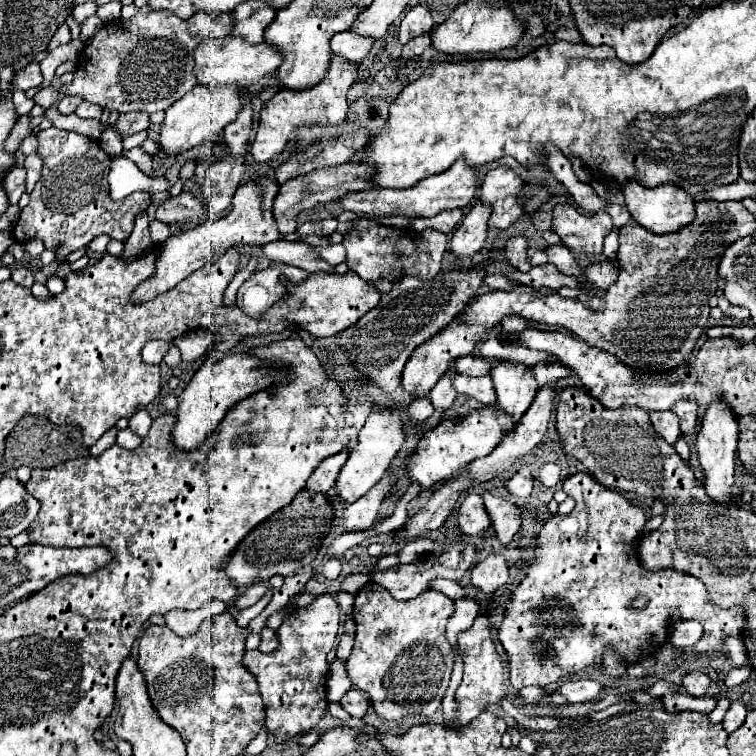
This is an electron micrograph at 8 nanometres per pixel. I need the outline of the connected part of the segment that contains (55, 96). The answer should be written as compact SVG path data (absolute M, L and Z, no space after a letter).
M47 87L47 89L39 91L39 93L33 97L33 101L35 101L37 105L41 105L43 109L49 109L51 105L55 105L55 103L59 101L59 93L57 93L53 87Z

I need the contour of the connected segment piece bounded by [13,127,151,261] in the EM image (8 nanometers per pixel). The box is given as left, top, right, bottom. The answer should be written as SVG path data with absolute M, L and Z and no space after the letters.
M49 127L37 133L37 141L37 153L43 159L43 173L31 191L29 205L19 213L19 221L13 229L15 239L41 239L47 249L55 249L55 261L63 261L79 247L87 247L89 241L101 233L117 241L129 239L135 217L147 211L151 195L131 193L121 201L113 201L107 185L109 155L89 137Z

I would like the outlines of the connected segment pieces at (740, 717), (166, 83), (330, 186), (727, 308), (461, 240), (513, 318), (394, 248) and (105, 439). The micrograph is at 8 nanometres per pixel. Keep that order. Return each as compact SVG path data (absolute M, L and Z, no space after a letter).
M741 701L731 703L731 707L727 709L725 719L723 719L725 731L727 731L727 733L733 733L735 729L739 729L739 725L743 725L743 721L745 721L745 713L747 713L745 703L741 703Z
M145 5L131 19L107 23L93 35L79 56L75 79L69 85L59 85L59 93L79 95L89 103L119 113L165 111L197 85L195 77L191 77L191 53L195 45L203 39L227 37L232 30L231 13L209 19L207 13L197 11L191 19L183 21L165 11L151 11Z
M343 163L337 167L327 167L327 169L317 169L311 171L307 175L289 179L285 185L281 185L275 203L273 203L273 217L277 221L277 227L281 233L293 233L295 231L295 219L297 213L303 209L311 209L317 203L327 203L327 201L335 201L337 197L341 197L347 191L363 191L363 189L371 189L377 187L371 179L375 175L375 165L353 165L353 163Z
M723 295L719 297L719 307L721 307L721 311L723 311L725 315L729 315L729 317L735 317L735 319L747 319L747 317L749 317L748 309L731 305Z
M475 203L471 211L463 217L461 225L451 233L449 251L457 259L475 257L481 251L483 241L487 237L487 209L485 205Z
M505 315L503 321L501 321L501 325L503 325L505 331L519 333L519 329L525 329L527 327L527 321L523 317L519 317L519 315Z
M355 219L355 227L343 235L343 247L347 247L347 259L351 271L361 279L375 283L377 279L401 279L401 277L423 277L431 279L441 271L441 259L447 249L447 235L431 227L415 233L411 229L389 227L367 219Z
M111 427L111 429L105 431L105 433L97 439L97 443L89 449L91 455L99 455L99 453L103 453L103 449L109 449L111 445L115 445L115 439L117 439L117 427Z

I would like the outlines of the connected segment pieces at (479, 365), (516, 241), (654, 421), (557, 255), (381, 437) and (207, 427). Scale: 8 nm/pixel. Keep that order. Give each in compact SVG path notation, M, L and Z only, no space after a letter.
M463 355L463 357L457 357L453 361L455 365L455 371L461 373L461 375L469 375L469 377L479 377L479 375L487 375L491 371L491 361L487 359L481 359L477 355Z
M513 237L505 243L505 257L513 267L517 267L523 273L531 269L531 263L527 259L527 239L523 237Z
M649 411L651 425L653 429L671 445L675 445L677 437L681 435L679 431L679 419L675 417L673 411Z
M561 243L549 245L545 251L547 251L547 255L549 255L549 263L553 263L561 273L565 273L565 275L575 275L577 279L581 279L581 273L583 273L583 271L579 269L579 265L577 265L573 253L571 253L565 245L561 245Z
M379 409L379 411L373 411L363 429L359 431L359 441L357 441L357 447L351 451L345 467L341 469L339 473L339 479L337 479L337 491L339 491L339 497L349 505L353 501L357 501L359 497L363 497L385 473L389 461L393 459L393 455L401 449L401 441L403 441L405 433L403 433L403 415L393 409L393 411L385 411L385 409Z
M233 353L213 365L203 365L193 379L185 385L183 393L179 395L177 405L177 421L171 429L171 441L179 451L199 449L207 435L223 421L225 413L243 397L269 387L269 379L263 377L263 361L253 359L245 353Z

